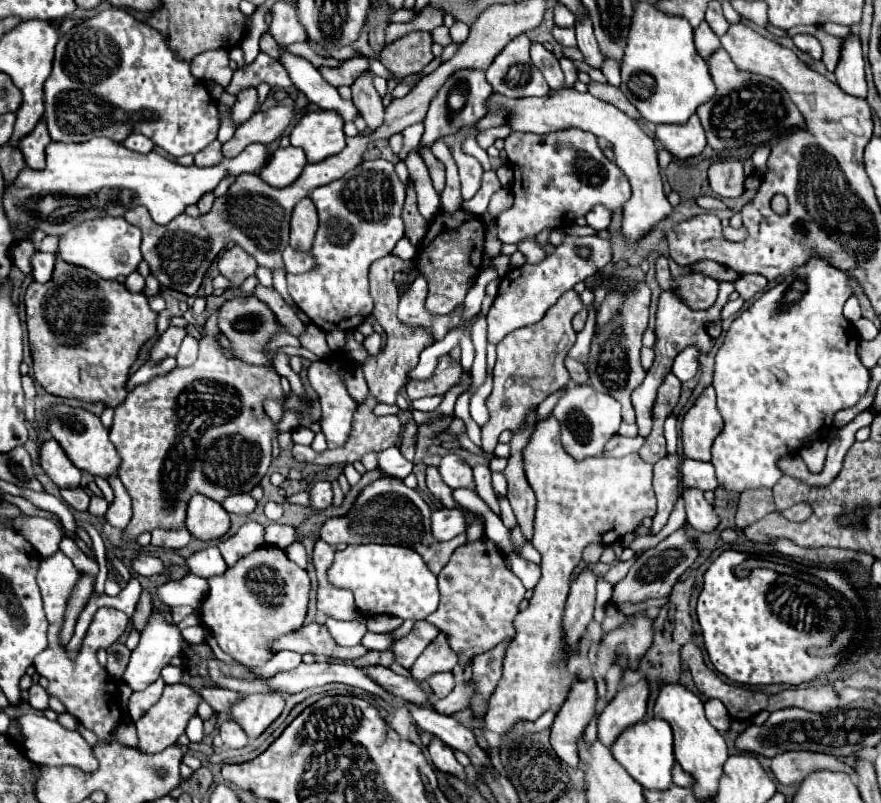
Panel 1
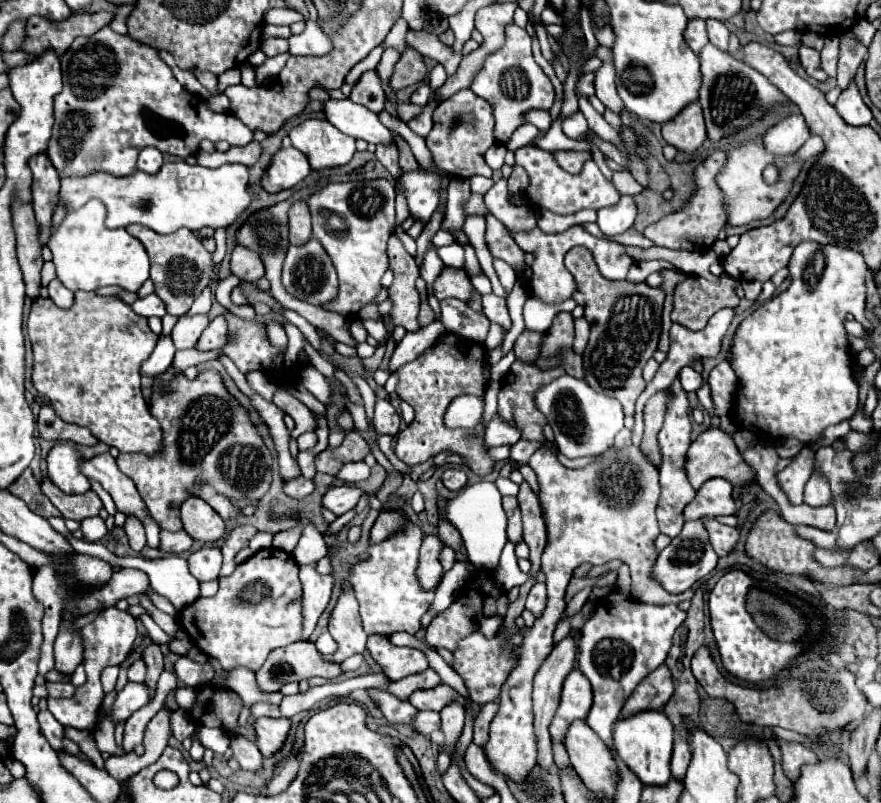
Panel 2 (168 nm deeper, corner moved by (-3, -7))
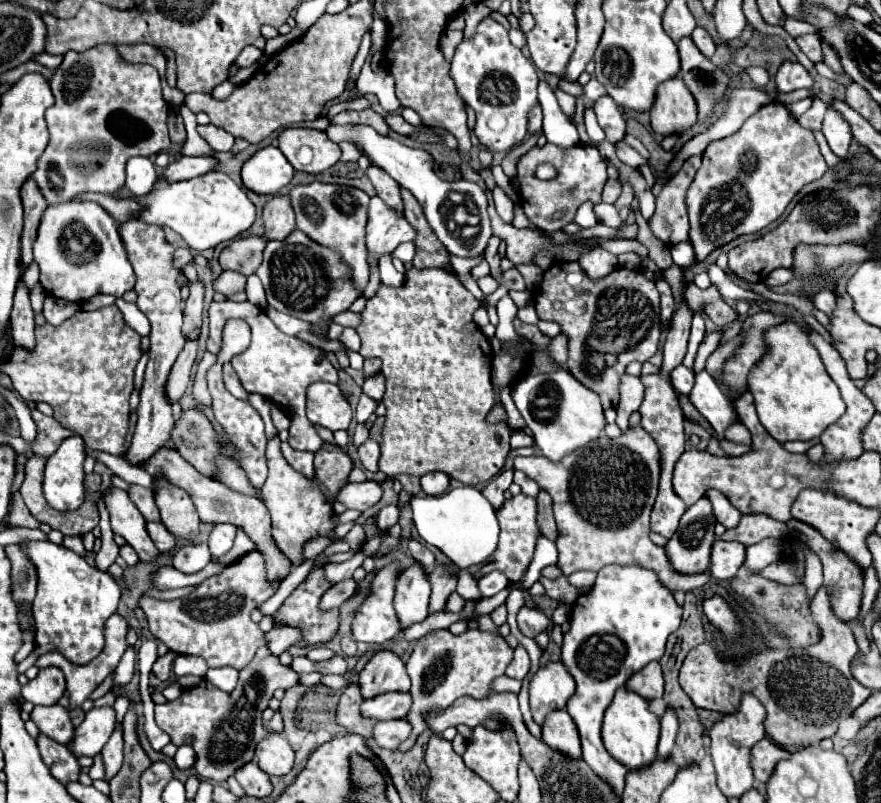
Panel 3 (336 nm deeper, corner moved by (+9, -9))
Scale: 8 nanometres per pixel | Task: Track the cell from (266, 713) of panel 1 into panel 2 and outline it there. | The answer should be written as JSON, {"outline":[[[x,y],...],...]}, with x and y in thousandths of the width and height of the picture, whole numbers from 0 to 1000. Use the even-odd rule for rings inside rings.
{"outline":[[[294,893],[287,905],[289,905],[289,925],[292,925],[294,935],[301,943],[305,943],[321,928],[326,910],[330,905],[330,898],[323,893],[317,893],[317,895]]]}

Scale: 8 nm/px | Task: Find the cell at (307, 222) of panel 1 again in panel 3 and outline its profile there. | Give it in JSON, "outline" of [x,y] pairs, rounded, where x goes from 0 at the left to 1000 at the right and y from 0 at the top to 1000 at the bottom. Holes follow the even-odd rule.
{"outline":[[[312,243],[299,258],[301,298],[323,298],[335,285],[335,265],[328,253],[328,243]]]}

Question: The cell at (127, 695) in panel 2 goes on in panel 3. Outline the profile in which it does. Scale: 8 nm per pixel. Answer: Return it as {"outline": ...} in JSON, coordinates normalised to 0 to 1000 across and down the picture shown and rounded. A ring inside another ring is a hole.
{"outline":[[[115,880],[103,883],[96,890],[96,898],[85,908],[81,938],[83,943],[108,943],[115,938],[117,928],[126,918],[131,908],[131,883],[128,880]]]}

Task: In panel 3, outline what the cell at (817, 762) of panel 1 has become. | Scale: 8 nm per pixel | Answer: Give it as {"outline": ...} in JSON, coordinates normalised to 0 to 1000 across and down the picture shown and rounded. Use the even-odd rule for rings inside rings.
{"outline":[[[866,918],[852,933],[852,958],[855,958],[857,970],[862,975],[868,975],[875,968],[880,953],[893,943],[896,943],[896,935],[891,935],[889,930],[877,925],[873,918]]]}

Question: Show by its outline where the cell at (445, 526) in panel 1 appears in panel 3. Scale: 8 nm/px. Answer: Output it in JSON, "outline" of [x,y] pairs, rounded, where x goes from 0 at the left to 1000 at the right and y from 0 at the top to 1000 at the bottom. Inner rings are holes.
{"outline":[[[467,704],[460,714],[453,716],[448,729],[446,753],[453,768],[455,783],[462,783],[469,776],[478,776],[487,766],[485,763],[487,741],[489,741],[487,721],[485,716],[480,716],[476,704]]]}

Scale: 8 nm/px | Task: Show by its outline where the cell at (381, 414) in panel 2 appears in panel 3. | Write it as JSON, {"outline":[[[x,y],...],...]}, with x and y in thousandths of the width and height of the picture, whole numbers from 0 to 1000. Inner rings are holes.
{"outline":[[[417,547],[410,557],[407,557],[407,572],[412,577],[412,582],[421,589],[428,589],[428,574],[430,574],[430,552],[423,547]]]}

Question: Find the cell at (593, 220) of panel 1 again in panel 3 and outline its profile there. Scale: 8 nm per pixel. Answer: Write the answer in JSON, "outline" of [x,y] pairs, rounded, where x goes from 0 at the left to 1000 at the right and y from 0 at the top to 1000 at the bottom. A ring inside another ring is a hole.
{"outline":[[[705,228],[705,233],[707,233],[705,245],[703,245],[703,248],[700,248],[700,253],[698,253],[698,258],[700,258],[700,260],[705,260],[705,258],[714,255],[714,253],[719,250],[719,245],[721,245],[721,238],[719,238],[716,228]]]}

